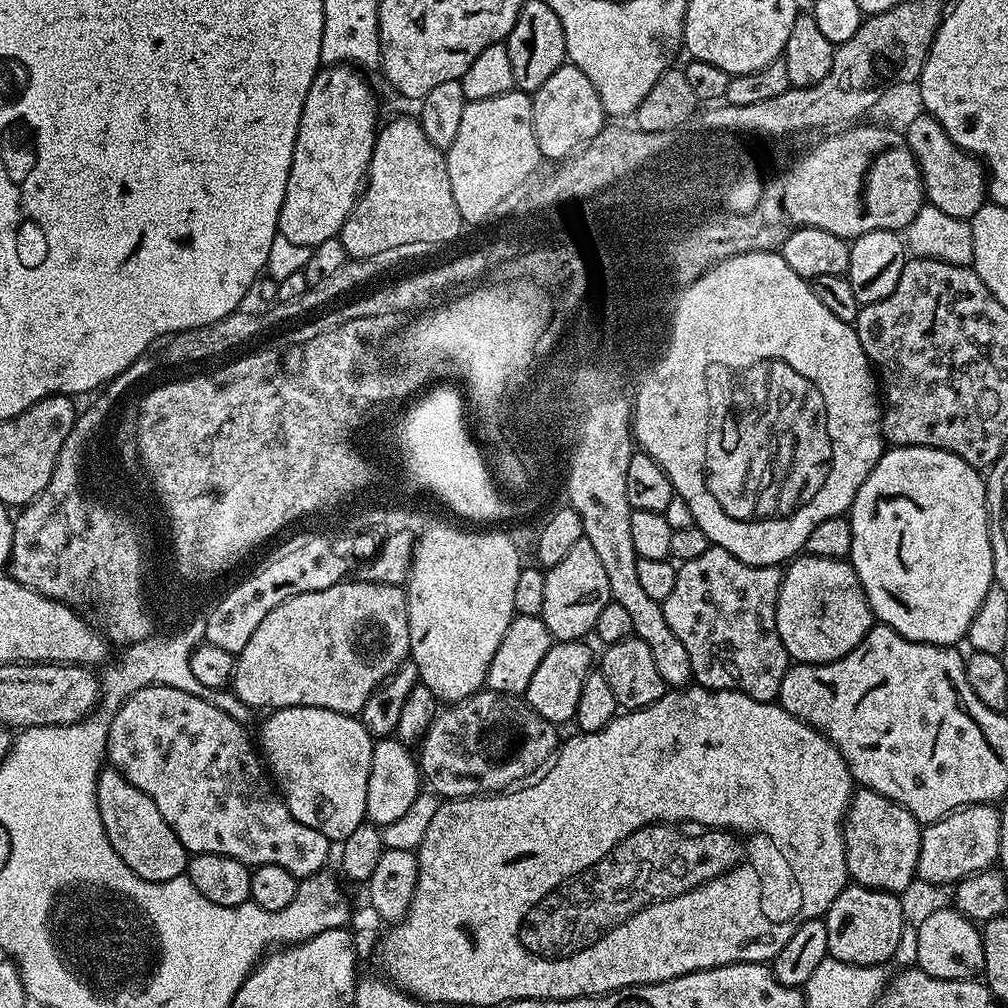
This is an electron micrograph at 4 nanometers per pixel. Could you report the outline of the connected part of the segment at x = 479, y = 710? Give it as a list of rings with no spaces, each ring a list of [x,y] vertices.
[[[481,690],[445,708],[445,712],[437,711],[430,730],[418,744],[423,779],[437,797],[478,796],[511,789],[539,773],[557,751],[557,725],[542,718],[521,697]]]

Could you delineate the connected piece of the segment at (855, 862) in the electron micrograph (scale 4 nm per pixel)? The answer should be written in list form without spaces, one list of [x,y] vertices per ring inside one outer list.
[[[869,788],[853,791],[852,801],[848,804],[848,814],[844,818],[844,845],[846,846],[846,866],[848,875],[855,883],[867,888],[877,888],[883,892],[907,893],[917,879],[918,850],[922,825],[901,804],[878,794]]]

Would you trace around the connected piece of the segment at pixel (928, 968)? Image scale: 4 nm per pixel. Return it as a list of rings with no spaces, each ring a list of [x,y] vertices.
[[[947,906],[926,918],[916,928],[918,954],[915,967],[939,980],[970,980],[983,973],[983,938],[981,929],[955,907]]]

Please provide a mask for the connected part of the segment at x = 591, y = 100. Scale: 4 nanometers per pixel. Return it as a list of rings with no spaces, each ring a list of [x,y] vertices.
[[[565,62],[542,86],[531,93],[534,110],[534,138],[538,138],[538,150],[545,161],[553,162],[571,157],[581,146],[603,130],[606,113],[594,82],[582,74],[571,62]]]

